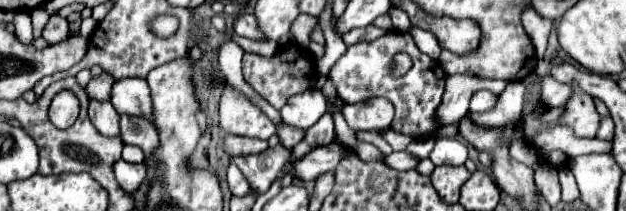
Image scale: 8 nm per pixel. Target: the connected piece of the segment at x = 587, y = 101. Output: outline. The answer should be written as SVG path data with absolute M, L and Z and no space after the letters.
M572 85L572 89L574 89L574 97L568 101L566 113L560 123L570 125L578 137L594 137L598 129L598 121L600 121L594 101L580 87Z

